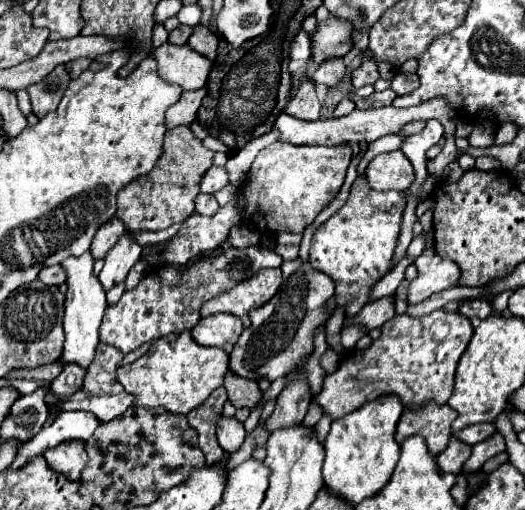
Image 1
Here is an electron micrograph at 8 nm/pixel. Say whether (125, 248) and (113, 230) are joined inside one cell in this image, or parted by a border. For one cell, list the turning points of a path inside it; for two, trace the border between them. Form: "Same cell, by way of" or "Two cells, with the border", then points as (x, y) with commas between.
Two cells, with the border (104, 259), (106, 258), (108, 251), (110, 251), (112, 247), (116, 246), (116, 243), (122, 238), (122, 235), (127, 234)

